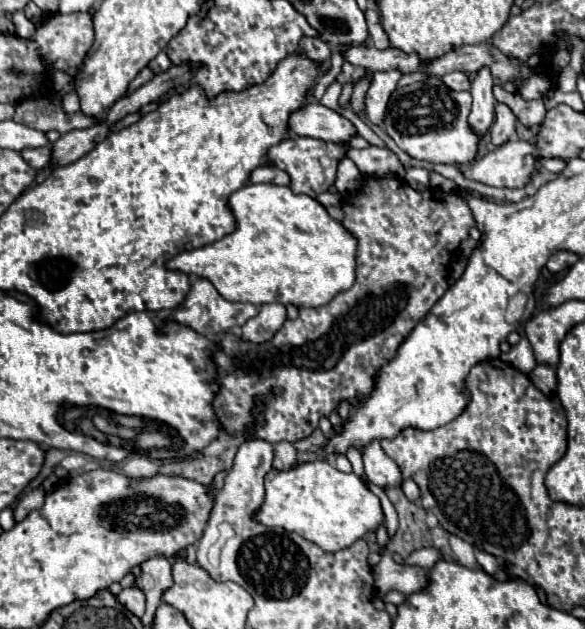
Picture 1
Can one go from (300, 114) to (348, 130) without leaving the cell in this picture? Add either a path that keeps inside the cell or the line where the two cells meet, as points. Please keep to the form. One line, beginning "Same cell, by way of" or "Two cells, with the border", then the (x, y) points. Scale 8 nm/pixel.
Same cell, by way of (346, 131)

